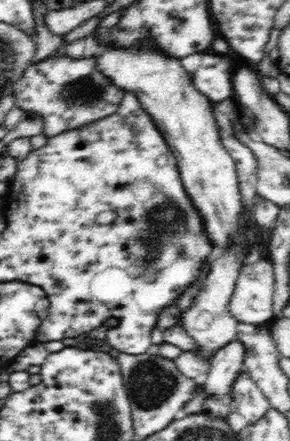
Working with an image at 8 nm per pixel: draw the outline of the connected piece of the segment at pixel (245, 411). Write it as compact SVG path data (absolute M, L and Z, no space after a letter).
M245 370L238 374L231 389L234 401L238 403L237 411L246 422L252 425L266 417L271 405Z

